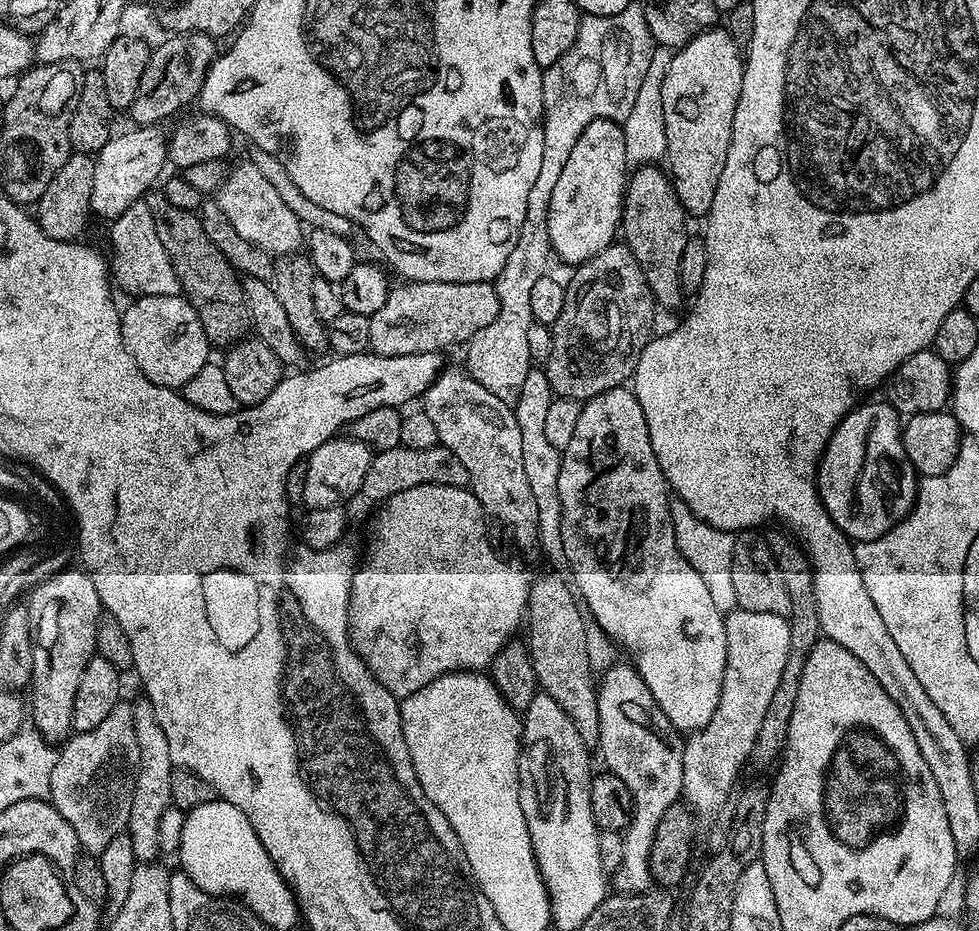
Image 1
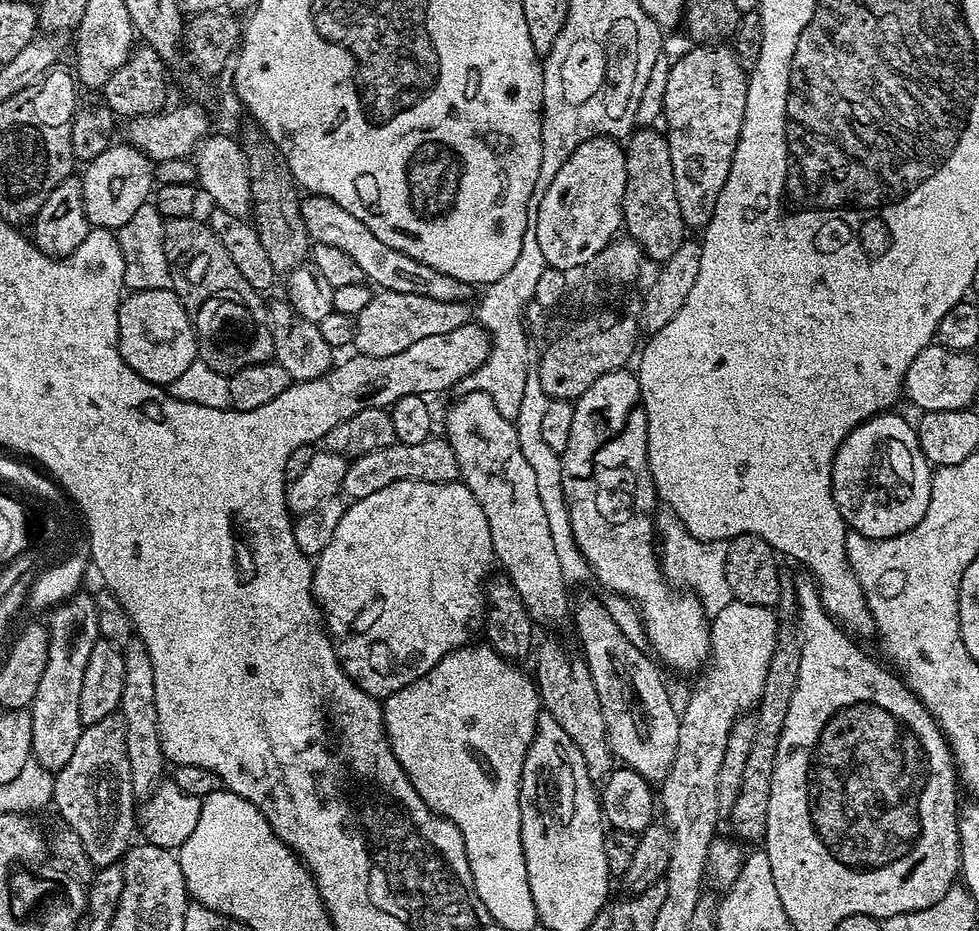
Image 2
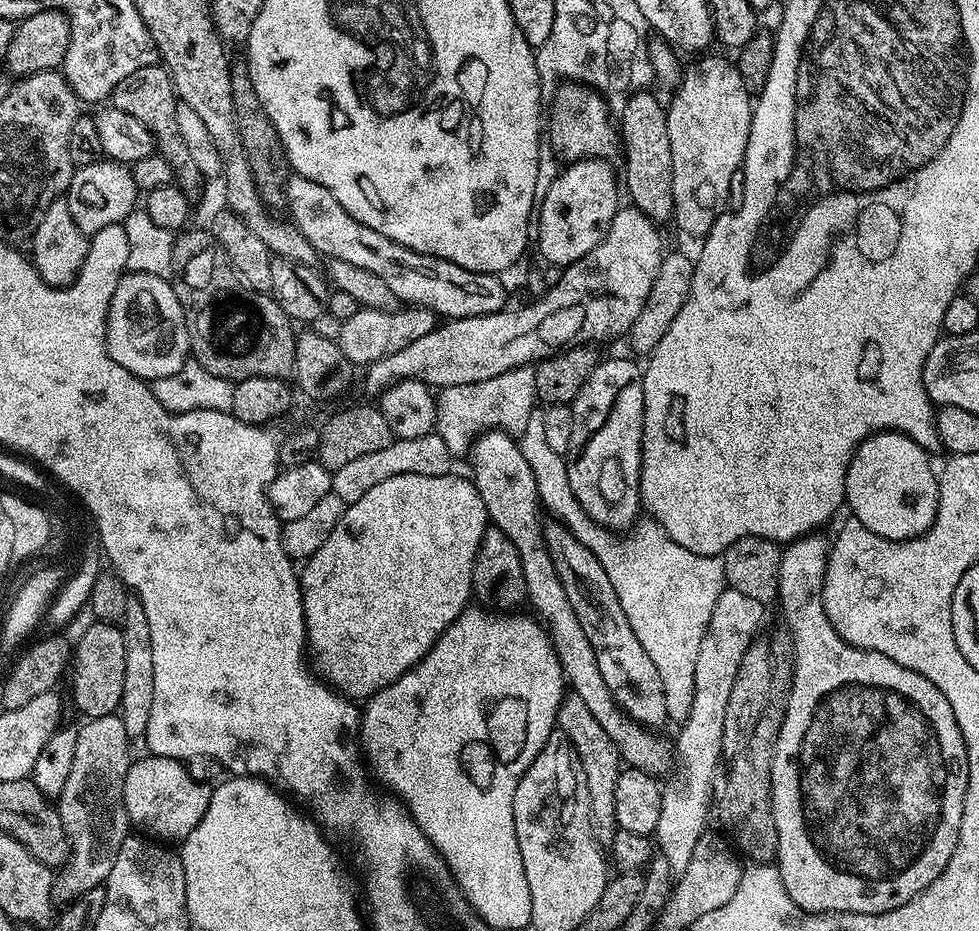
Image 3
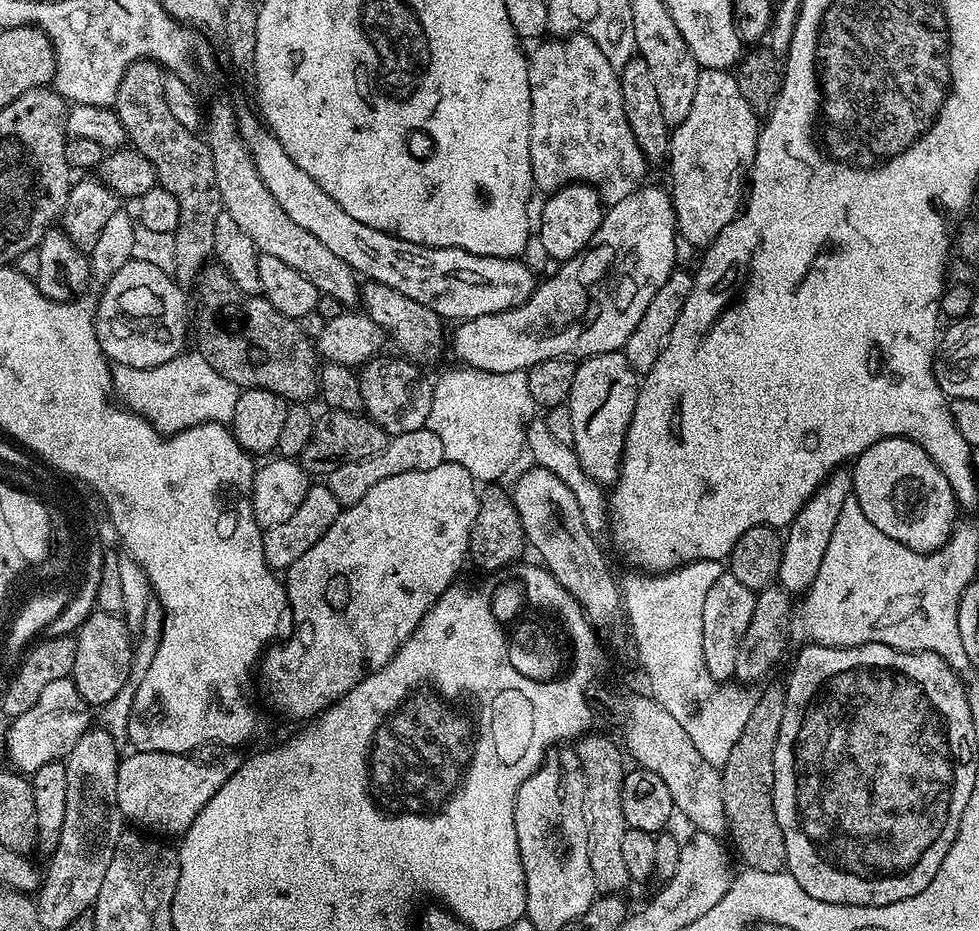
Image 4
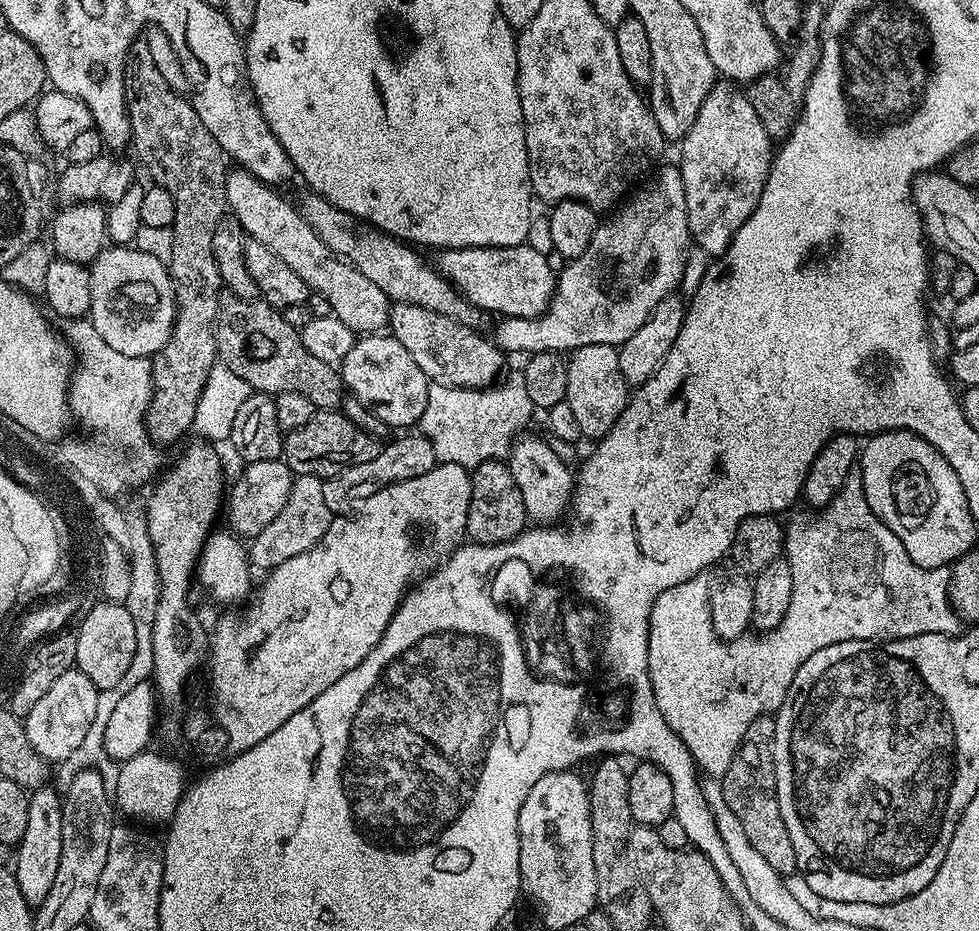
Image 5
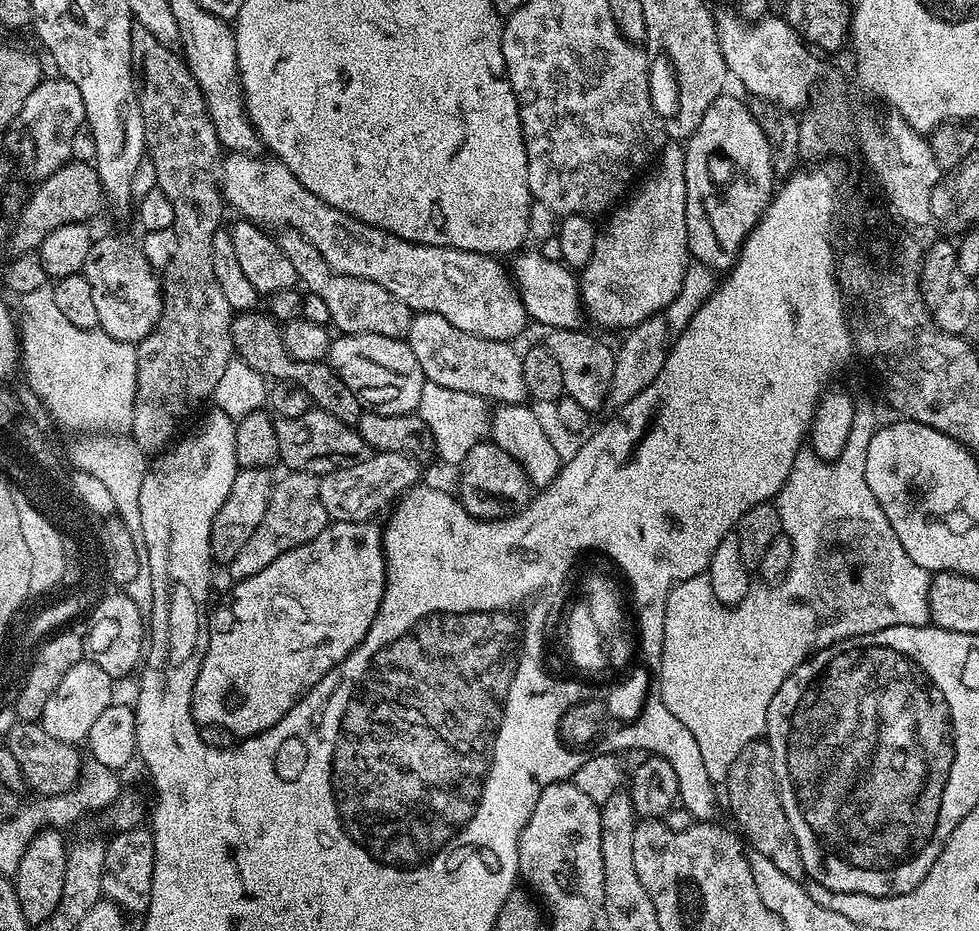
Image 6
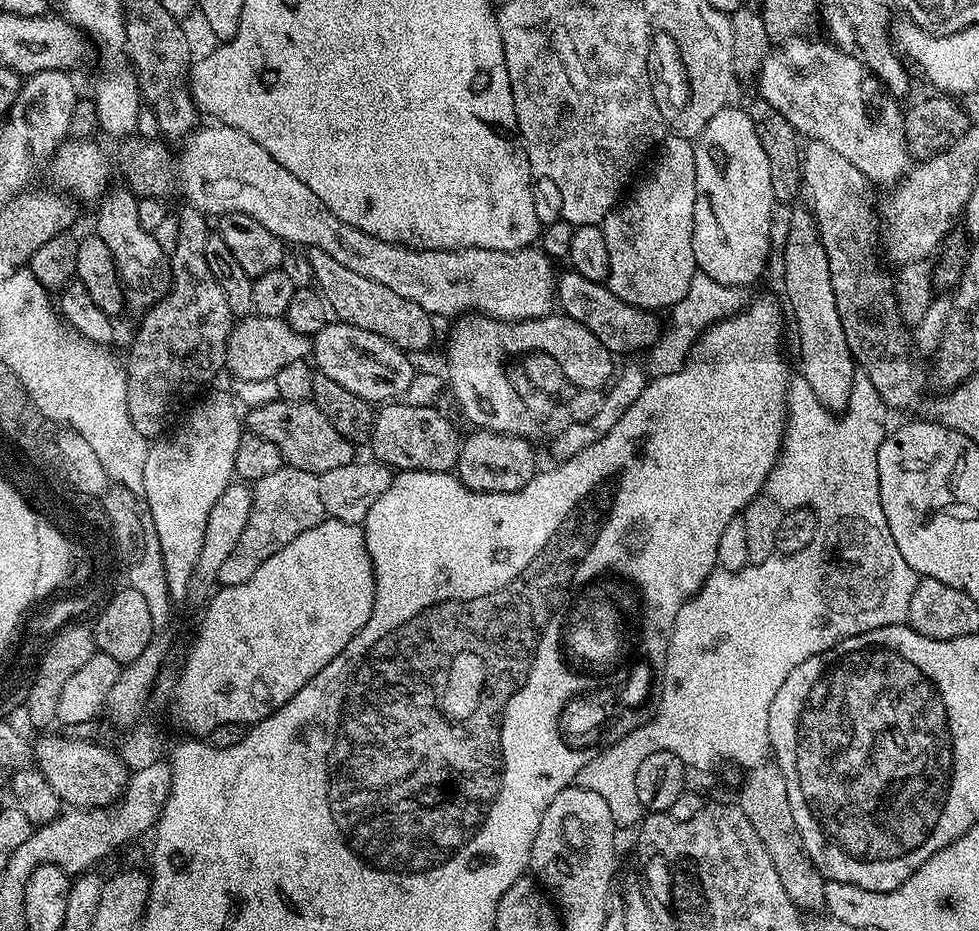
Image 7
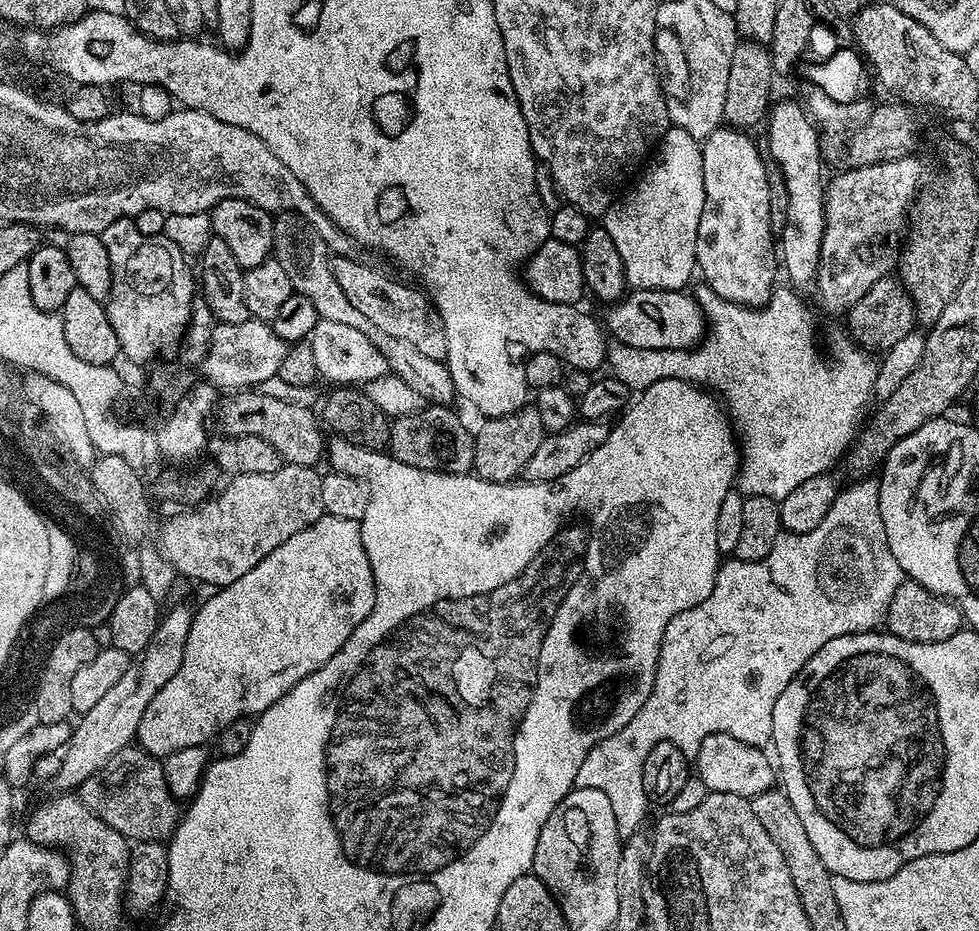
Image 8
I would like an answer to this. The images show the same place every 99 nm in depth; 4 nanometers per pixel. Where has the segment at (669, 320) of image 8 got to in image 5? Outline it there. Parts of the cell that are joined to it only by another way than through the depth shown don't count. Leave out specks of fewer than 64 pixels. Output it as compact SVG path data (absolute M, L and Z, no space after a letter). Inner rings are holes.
M526 242L518 246L502 246L501 248L450 248L439 253L438 271L441 276L452 281L452 285L460 290L474 307L485 313L497 312L497 317L530 318L540 316L552 302L552 294L556 291L557 273L550 270L547 256L538 254Z

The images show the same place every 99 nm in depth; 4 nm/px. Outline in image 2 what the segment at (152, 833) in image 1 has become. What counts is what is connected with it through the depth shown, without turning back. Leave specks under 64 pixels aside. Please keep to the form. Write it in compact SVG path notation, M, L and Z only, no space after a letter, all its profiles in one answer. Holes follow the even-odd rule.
M133 638L129 644L123 645L122 651L126 682L122 686L118 715L124 719L126 726L126 750L130 758L132 795L137 801L144 802L165 779L166 767L162 738L158 730L158 706L154 706L154 666L150 663L150 656L146 654L146 646L139 638Z

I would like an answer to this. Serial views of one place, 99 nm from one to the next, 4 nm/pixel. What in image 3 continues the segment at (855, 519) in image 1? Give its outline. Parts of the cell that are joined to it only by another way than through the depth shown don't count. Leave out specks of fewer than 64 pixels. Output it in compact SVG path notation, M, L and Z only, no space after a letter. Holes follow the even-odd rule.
M877 432L856 448L846 470L844 504L866 530L887 540L913 540L932 528L940 482L928 465L929 453L900 432Z

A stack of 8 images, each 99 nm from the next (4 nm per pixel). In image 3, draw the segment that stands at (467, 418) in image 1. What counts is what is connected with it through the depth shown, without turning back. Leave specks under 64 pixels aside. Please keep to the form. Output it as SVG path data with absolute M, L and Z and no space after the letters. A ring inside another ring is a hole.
M503 431L481 432L472 442L471 458L470 479L486 506L491 527L502 530L502 534L506 534L506 538L514 542L518 558L522 558L524 595L527 603L532 603L531 611L544 625L548 638L552 641L552 649L556 651L571 691L582 698L582 702L586 702L590 714L594 714L594 718L598 718L602 725L602 730L610 734L614 746L618 746L621 761L627 767L649 772L657 778L667 777L674 764L673 745L669 741L667 744L662 737L656 736L660 734L645 728L643 724L637 724L625 712L621 712L616 707L616 699L608 693L606 682L602 682L602 674L598 674L594 650L586 639L586 633L582 631L578 614L574 614L574 606L570 606L570 598L566 598L566 590L562 590L562 578L558 578L558 570L554 570L552 555L544 540L545 521L540 520L540 495L530 462L522 458L519 443Z

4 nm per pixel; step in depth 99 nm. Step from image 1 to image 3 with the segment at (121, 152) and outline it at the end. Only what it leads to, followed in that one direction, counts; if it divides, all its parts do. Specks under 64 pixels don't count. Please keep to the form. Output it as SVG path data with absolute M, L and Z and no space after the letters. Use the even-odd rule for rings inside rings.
M101 158L90 166L76 168L66 199L70 206L70 214L74 214L74 222L78 222L78 230L82 230L89 237L98 230L106 230L106 226L123 224L124 219L138 204L138 189L136 179L132 177L132 168L107 158Z

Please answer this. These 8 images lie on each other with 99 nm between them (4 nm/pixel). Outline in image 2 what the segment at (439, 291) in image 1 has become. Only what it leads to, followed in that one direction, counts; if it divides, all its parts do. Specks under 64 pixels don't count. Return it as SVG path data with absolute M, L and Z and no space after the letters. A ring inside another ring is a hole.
M377 291L370 298L362 314L355 319L356 336L354 348L359 355L386 358L390 354L402 354L409 346L414 346L421 338L430 338L434 334L450 334L473 319L473 309L462 300L454 302L439 301L438 298L426 298L422 294L398 294L397 292Z

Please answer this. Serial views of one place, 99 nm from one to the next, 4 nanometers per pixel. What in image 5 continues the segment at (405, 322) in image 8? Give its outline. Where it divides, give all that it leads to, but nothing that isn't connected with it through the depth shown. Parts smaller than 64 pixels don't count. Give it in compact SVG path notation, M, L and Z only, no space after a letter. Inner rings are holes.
M233 167L226 178L227 211L242 226L245 237L262 242L273 254L278 254L302 282L313 292L324 295L330 302L332 315L346 322L350 330L357 334L380 334L388 328L388 315L392 312L393 301L389 300L362 270L358 270L347 260L333 256L332 252L314 234L310 222L288 200L279 196L275 187L266 185L245 168Z

